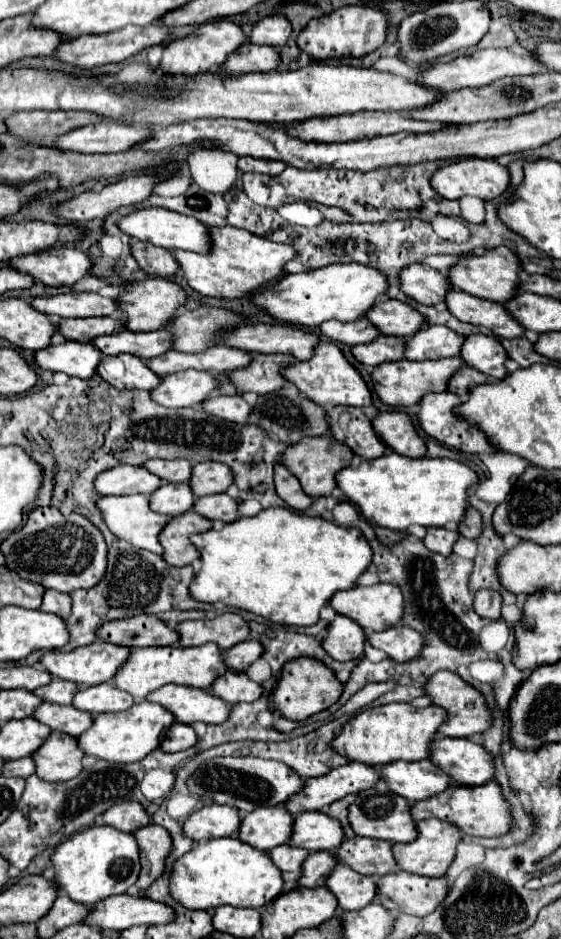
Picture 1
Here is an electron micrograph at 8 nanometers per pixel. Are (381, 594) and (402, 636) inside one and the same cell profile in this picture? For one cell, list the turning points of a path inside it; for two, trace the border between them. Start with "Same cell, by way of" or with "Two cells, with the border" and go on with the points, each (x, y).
Two cells, with the border (367, 632), (388, 630), (389, 628), (392, 628), (393, 626), (396, 626), (397, 624), (401, 623)

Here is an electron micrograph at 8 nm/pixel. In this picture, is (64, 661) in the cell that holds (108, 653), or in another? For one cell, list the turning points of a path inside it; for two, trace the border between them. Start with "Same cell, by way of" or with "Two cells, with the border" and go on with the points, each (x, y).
Same cell, by way of (87, 671), (79, 661)

